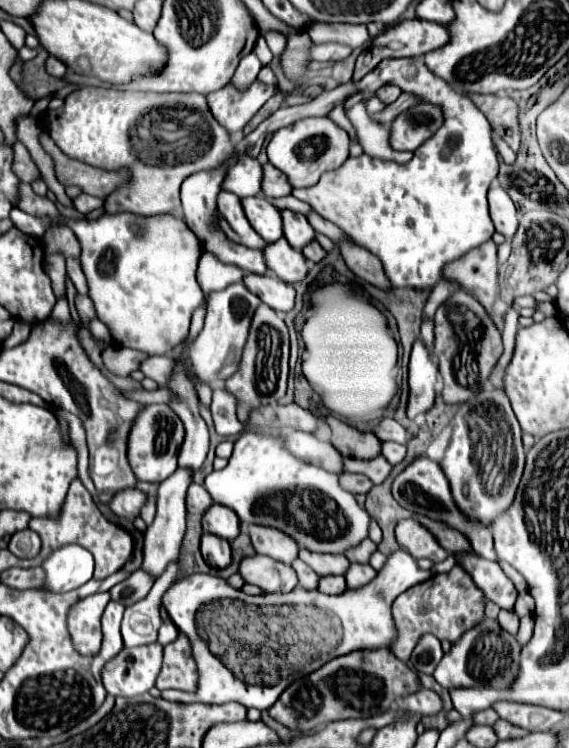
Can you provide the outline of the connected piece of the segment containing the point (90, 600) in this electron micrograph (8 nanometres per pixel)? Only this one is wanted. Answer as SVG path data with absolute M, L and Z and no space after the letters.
M109 592L87 596L73 604L67 612L67 628L75 650L79 654L91 656L101 648L101 614L109 602Z

